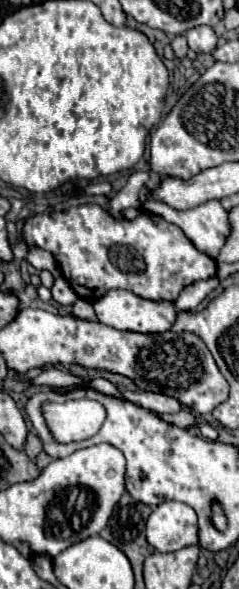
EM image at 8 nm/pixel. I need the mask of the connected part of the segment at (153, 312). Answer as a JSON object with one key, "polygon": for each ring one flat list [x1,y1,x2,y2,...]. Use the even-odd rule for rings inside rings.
{"polygon":[[113,289,113,291,105,293,101,299,97,299,97,303,93,303,93,307,95,307,99,323,105,323,105,325,119,329,119,331,163,333,163,331,171,329,171,325,175,323,175,317,177,317,173,303,149,301,149,299,143,299,143,297,135,297,131,291,125,291,125,289]]}

